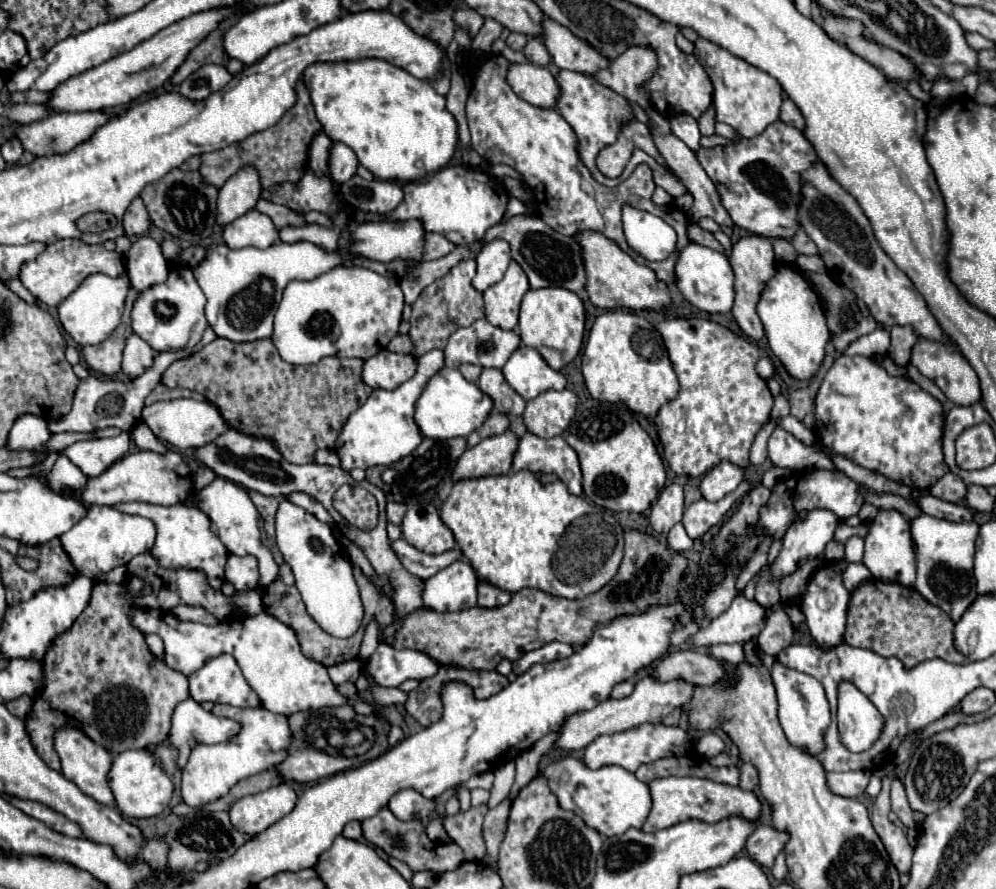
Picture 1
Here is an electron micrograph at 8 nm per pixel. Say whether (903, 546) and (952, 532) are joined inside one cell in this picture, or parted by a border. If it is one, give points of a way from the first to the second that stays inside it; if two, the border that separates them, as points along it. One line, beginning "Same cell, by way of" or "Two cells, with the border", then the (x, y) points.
Two cells, with the border (911, 522), (910, 529), (914, 540), (915, 554), (917, 559), (917, 579), (915, 580), (914, 585)

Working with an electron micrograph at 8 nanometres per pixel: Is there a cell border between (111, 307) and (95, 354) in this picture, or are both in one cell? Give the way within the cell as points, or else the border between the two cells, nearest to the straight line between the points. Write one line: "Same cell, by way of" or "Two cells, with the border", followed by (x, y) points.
Two cells, with the border (80, 349), (88, 345), (99, 345), (114, 333), (121, 323), (126, 297), (129, 288), (131, 288)

